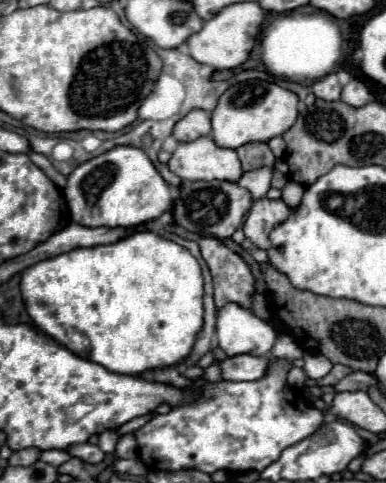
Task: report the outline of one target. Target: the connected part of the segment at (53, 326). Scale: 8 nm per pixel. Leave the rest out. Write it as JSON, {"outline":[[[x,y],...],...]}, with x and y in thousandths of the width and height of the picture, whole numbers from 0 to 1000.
{"outline":[[[352,480],[295,505],[192,513],[109,538],[57,563],[52,600],[98,679],[181,729],[306,774],[358,778],[389,762],[461,754],[492,733],[508,687],[523,679],[523,555],[477,509],[404,480]]]}

